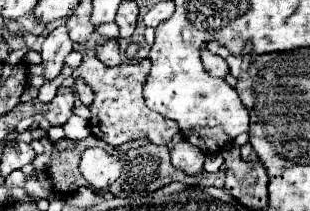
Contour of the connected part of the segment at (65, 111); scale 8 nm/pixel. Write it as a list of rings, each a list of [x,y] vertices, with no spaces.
[[[59,87],[55,99],[47,105],[47,111],[43,113],[45,119],[47,119],[51,125],[63,125],[63,123],[71,117],[73,101],[75,101],[73,91],[71,91],[69,87]]]

